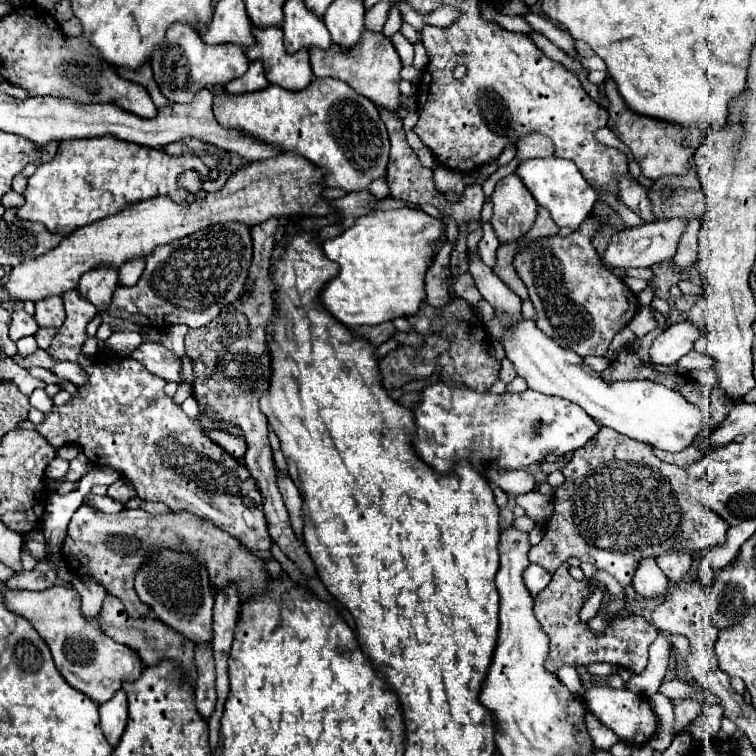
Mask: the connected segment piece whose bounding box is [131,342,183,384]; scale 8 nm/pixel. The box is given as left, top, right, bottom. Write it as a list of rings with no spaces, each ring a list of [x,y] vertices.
[[[147,342],[141,344],[135,352],[131,352],[135,360],[139,360],[151,374],[161,376],[167,382],[177,382],[183,384],[181,378],[181,358],[175,356],[171,350],[167,350],[159,342]]]

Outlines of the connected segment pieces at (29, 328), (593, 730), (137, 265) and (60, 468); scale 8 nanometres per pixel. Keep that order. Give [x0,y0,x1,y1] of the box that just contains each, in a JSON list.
[[9,310,39,340],[585,710,617,750],[119,260,145,286],[45,458,69,480]]

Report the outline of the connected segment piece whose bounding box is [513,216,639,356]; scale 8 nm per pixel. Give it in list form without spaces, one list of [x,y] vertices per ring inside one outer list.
[[[587,216],[575,232],[569,236],[545,236],[541,240],[529,240],[525,248],[517,248],[513,266],[517,276],[529,290],[529,298],[537,310],[537,328],[541,328],[549,338],[557,340],[563,348],[577,352],[579,356],[603,356],[613,340],[613,336],[633,320],[639,310],[637,296],[625,286],[621,278],[611,274],[597,258],[597,250],[591,238],[601,230],[601,220]]]

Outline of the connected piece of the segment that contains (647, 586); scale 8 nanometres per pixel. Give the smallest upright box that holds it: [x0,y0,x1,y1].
[633,558,667,598]

